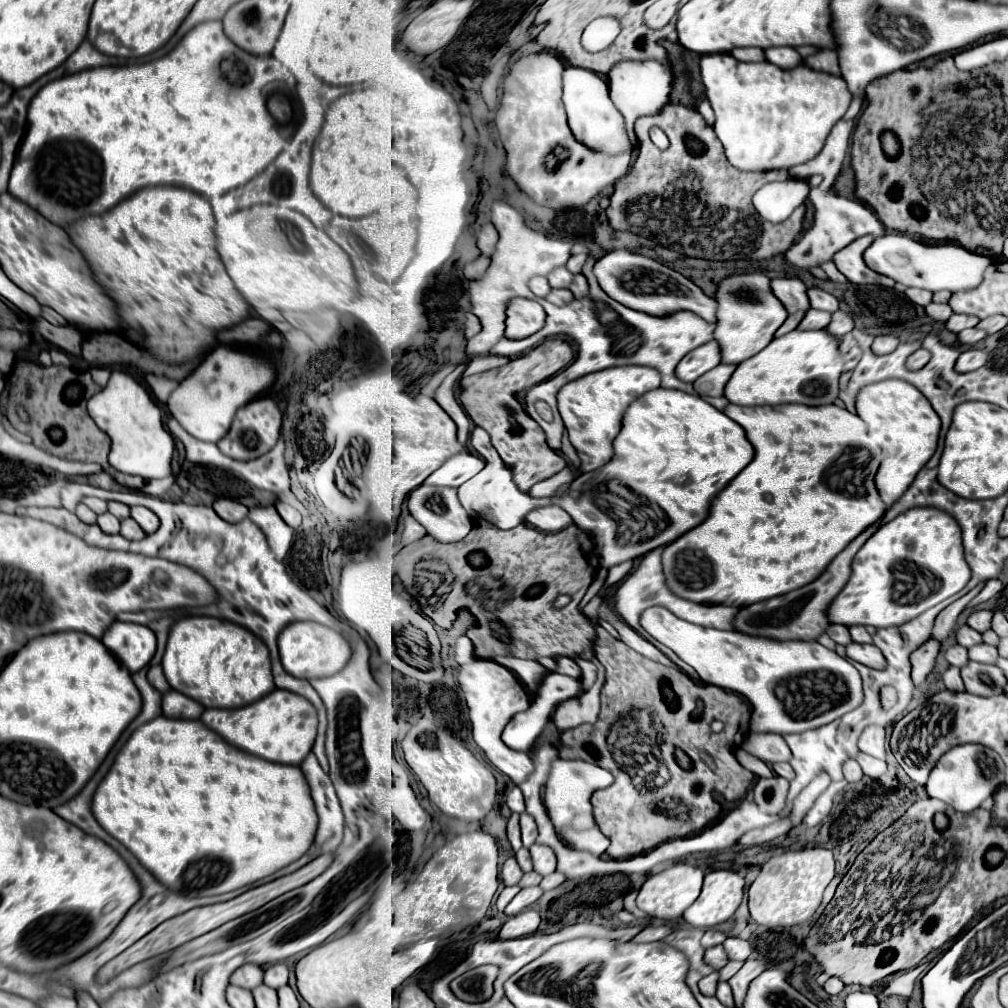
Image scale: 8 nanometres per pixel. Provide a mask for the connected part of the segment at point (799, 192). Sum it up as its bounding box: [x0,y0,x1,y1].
[753,180,809,224]

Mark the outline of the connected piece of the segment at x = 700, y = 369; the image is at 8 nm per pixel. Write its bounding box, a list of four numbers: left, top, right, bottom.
[675,342,721,382]

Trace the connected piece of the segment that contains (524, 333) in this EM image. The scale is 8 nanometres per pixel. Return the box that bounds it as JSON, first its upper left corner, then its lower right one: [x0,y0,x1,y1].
[505,298,543,338]

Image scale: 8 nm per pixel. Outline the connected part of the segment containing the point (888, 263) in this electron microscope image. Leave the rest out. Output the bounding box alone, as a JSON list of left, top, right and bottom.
[863,234,995,290]

